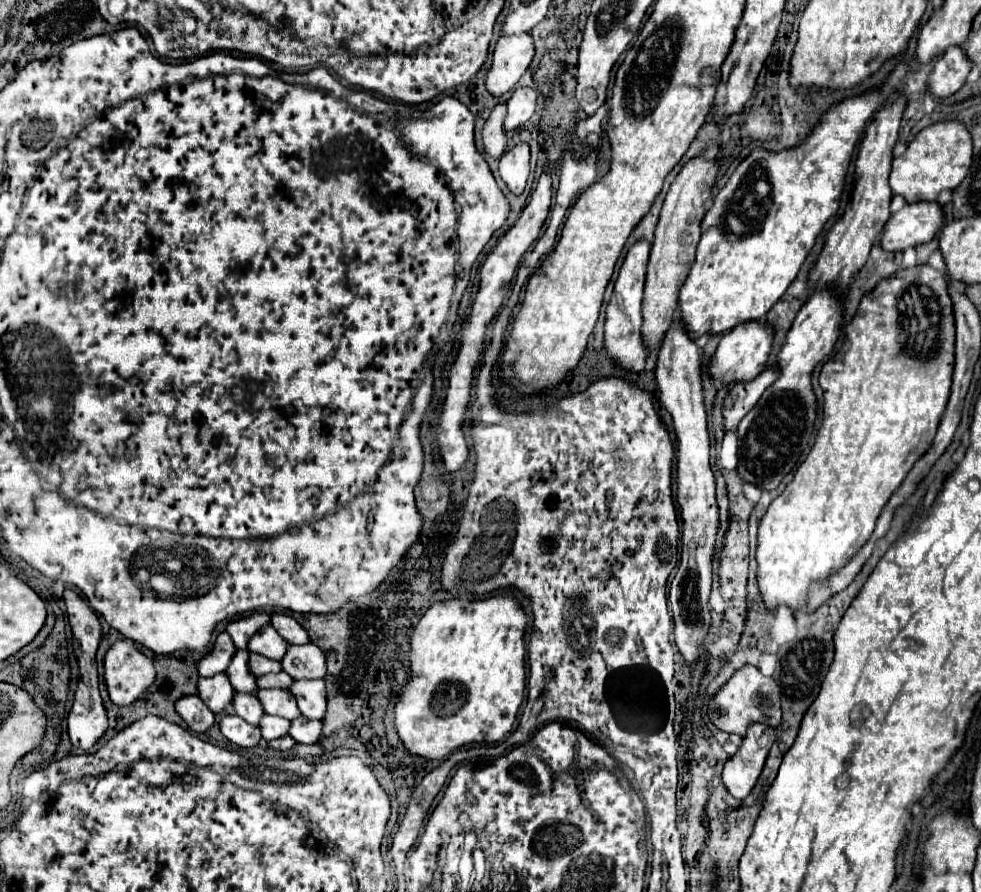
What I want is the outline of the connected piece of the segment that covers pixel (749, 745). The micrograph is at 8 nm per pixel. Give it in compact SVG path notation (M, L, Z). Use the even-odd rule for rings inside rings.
M754 722L748 726L748 732L742 738L738 752L726 760L722 772L724 786L734 798L744 800L752 792L772 744L774 744L772 726L762 722Z

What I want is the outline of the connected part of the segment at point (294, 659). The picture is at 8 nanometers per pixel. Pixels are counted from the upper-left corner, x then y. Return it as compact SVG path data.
M314 644L288 646L284 658L280 660L282 670L292 678L322 678L326 674L326 654Z

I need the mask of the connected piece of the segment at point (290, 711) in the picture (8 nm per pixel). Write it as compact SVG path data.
M270 688L270 690L258 690L256 692L262 708L266 714L276 714L282 718L296 718L300 714L294 698L290 698L288 690L280 690L280 688Z

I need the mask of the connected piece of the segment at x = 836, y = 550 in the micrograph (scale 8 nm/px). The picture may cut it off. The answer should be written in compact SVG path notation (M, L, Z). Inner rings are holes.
M928 264L920 266L920 274L916 274L916 276L886 278L886 280L878 282L878 286L874 290L870 290L868 294L862 296L860 306L858 306L852 322L844 328L846 336L844 336L840 348L822 366L820 386L824 390L824 406L822 406L822 424L818 428L814 446L812 446L810 454L806 456L806 460L802 462L802 466L796 470L794 480L784 488L784 492L776 500L772 500L772 504L768 506L764 518L760 520L760 526L758 526L758 552L756 552L758 584L760 584L760 594L762 594L762 598L764 598L768 608L786 604L792 610L800 610L806 604L806 590L808 590L810 582L814 582L814 580L822 582L824 578L828 578L830 570L834 570L838 566L844 566L866 544L866 538L870 538L870 534L874 532L876 518L882 512L884 504L890 500L890 496L902 484L906 474L912 470L914 462L930 448L930 442L934 440L940 416L942 416L942 412L946 408L946 402L948 402L948 396L950 396L952 370L954 370L954 308L952 308L952 300L950 300L950 294L948 294L946 286L948 286L946 274L930 268ZM912 290L916 290L916 298L914 298L912 310L918 316L916 314L908 314L908 312L900 312L900 306L898 306L898 300L902 298L902 294L910 294Z

